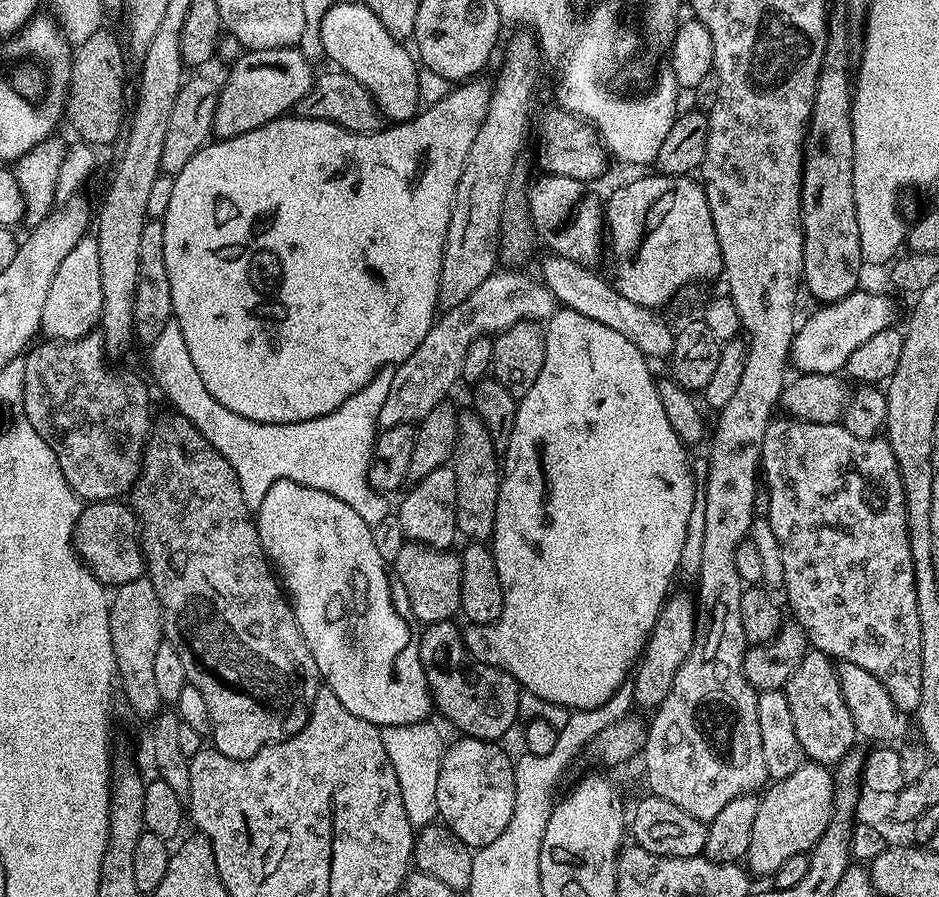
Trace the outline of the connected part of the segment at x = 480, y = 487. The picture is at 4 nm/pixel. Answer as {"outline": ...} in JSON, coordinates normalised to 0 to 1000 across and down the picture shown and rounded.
{"outline":[[[505,457],[491,458],[486,476],[486,496],[481,498],[479,521],[486,530],[486,591],[495,603],[523,603],[530,564],[535,517],[513,466]]]}

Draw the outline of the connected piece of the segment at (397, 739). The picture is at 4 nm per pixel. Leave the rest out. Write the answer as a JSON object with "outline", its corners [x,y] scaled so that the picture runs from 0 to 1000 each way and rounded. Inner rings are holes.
{"outline":[[[460,805],[405,812],[405,817],[407,832],[411,832],[411,842],[415,844],[415,854],[420,854],[420,863],[424,863],[424,876],[428,876],[428,899],[432,899],[432,912],[437,912],[440,924],[452,923],[461,918],[466,910],[466,863],[471,854],[475,825],[469,822],[468,814]]]}

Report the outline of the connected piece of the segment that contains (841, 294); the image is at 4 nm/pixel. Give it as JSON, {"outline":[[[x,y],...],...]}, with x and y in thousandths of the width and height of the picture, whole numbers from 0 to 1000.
{"outline":[[[887,3],[882,16],[882,46],[880,47],[880,56],[878,57],[875,74],[873,75],[871,91],[869,93],[869,104],[865,115],[860,148],[856,155],[856,188],[854,190],[854,212],[852,213],[852,246],[854,247],[854,261],[856,262],[856,278],[854,279],[856,307],[854,312],[858,318],[858,326],[860,321],[862,328],[867,333],[873,334],[869,337],[872,337],[874,340],[888,339],[891,334],[904,330],[906,326],[913,324],[917,320],[916,294],[919,295],[921,293],[920,278],[914,265],[914,239],[909,230],[909,149],[907,148],[907,104],[909,101],[909,91],[905,86],[905,80],[903,85],[903,35],[905,35],[903,14],[900,13],[898,3]]]}

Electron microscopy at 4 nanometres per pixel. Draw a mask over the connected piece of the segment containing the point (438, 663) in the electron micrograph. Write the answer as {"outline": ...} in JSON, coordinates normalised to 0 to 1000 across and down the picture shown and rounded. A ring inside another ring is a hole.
{"outline":[[[481,691],[457,696],[450,701],[452,709],[446,710],[447,737],[463,793],[469,793],[487,812],[487,817],[510,825],[536,826],[536,821],[554,798],[555,766],[536,745],[506,736],[496,725],[491,701],[483,697]]]}

